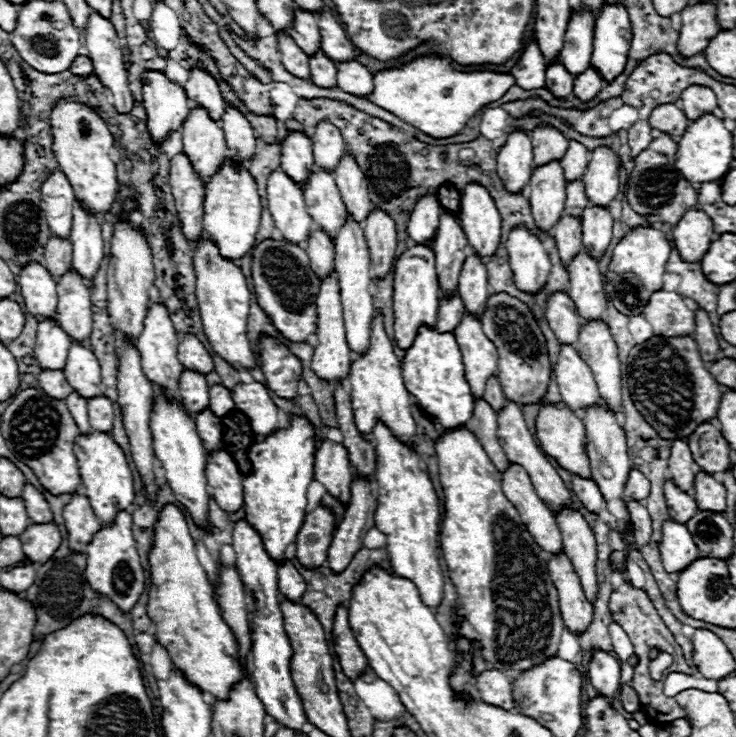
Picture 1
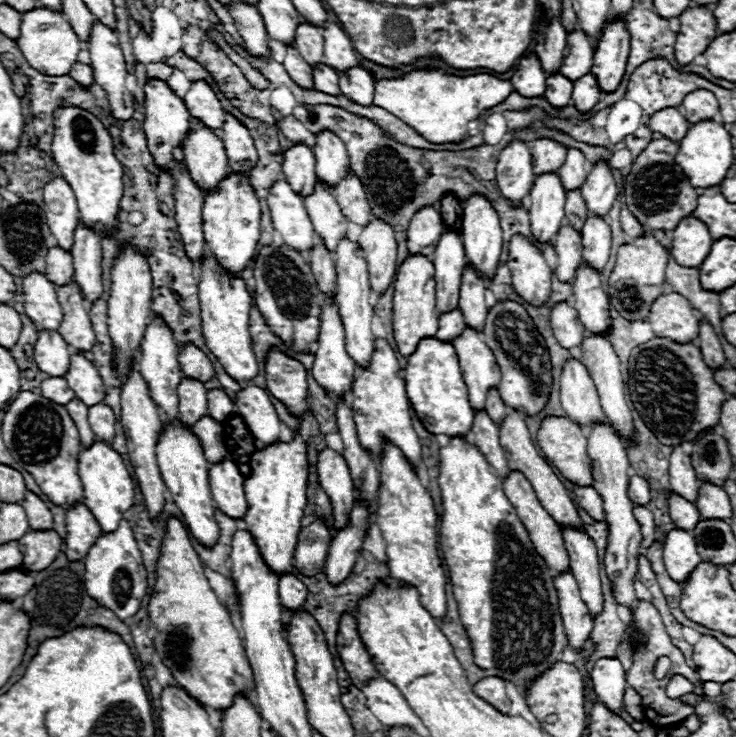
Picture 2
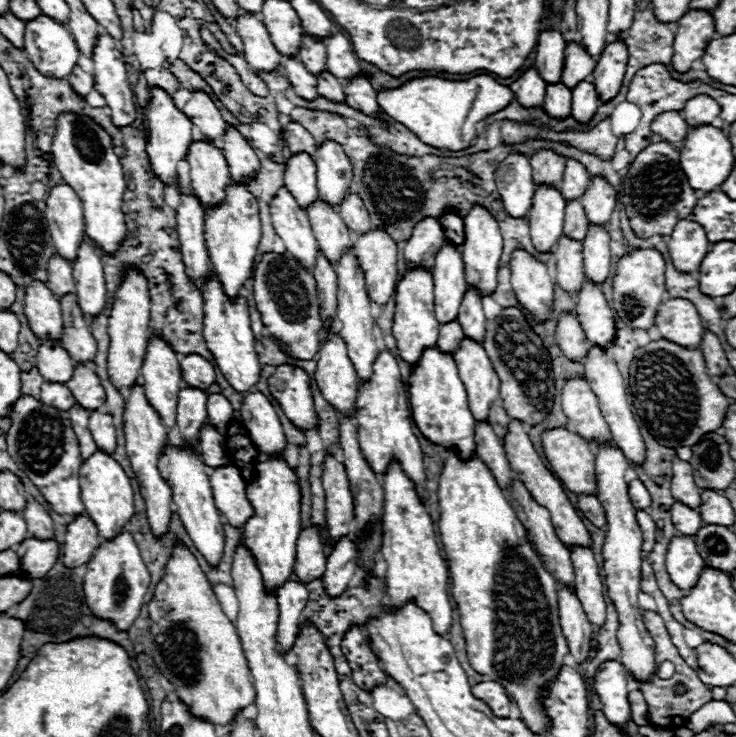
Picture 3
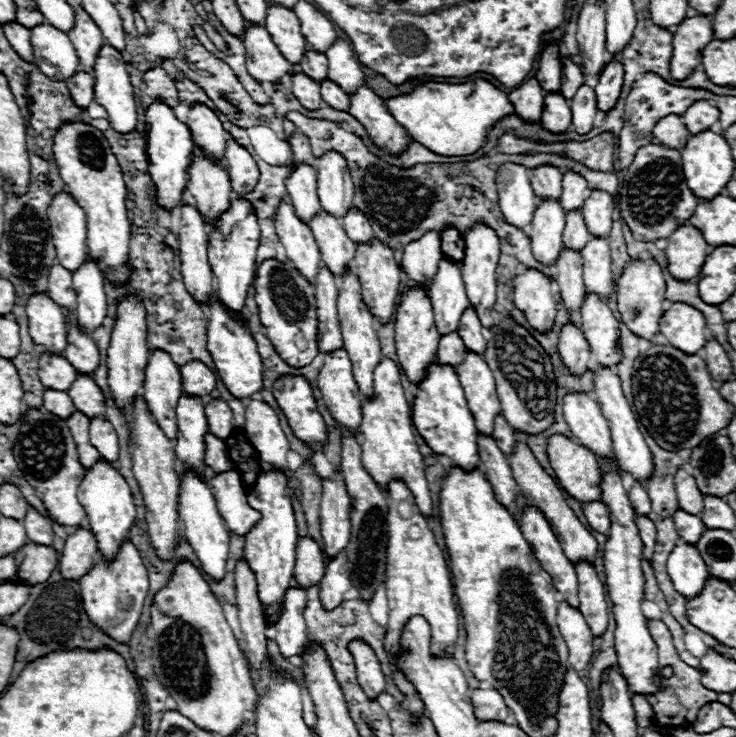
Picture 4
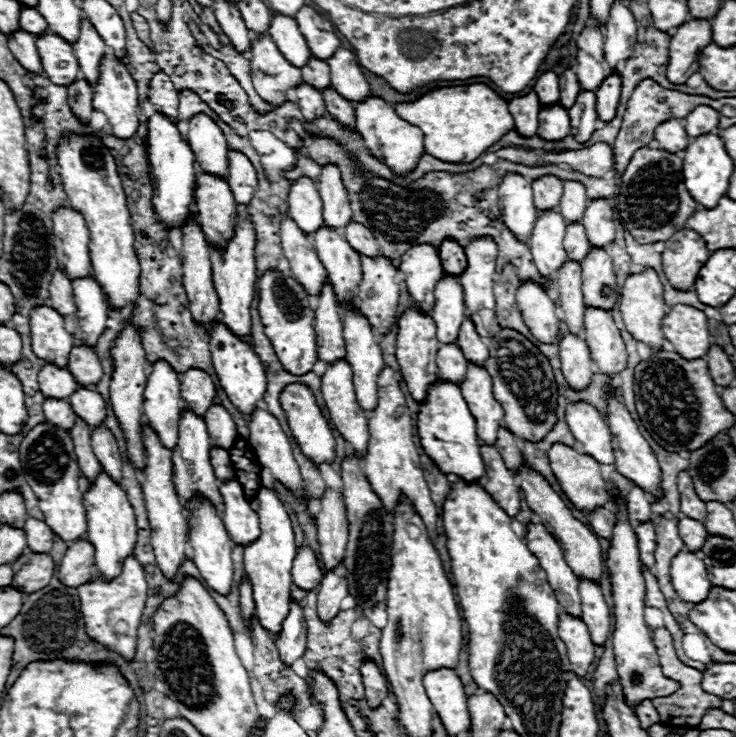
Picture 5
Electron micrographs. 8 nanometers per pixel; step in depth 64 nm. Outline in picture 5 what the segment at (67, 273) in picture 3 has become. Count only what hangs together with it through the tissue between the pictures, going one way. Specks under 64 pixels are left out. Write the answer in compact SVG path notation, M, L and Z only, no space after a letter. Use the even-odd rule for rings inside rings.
M56 270L50 280L50 306L56 308L62 316L76 312L76 300L72 292L72 282L64 270Z

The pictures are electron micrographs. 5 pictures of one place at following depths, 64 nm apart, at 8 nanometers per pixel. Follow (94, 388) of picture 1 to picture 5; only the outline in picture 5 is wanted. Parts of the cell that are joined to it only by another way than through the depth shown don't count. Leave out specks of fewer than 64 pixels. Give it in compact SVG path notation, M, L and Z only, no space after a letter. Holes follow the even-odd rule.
M78 384L76 392L72 392L72 396L70 396L70 404L72 404L74 412L90 426L90 430L104 424L106 402L94 388Z

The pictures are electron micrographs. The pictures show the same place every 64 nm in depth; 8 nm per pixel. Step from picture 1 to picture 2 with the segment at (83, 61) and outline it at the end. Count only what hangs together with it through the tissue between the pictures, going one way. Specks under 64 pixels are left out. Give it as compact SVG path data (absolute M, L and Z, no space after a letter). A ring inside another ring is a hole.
M76 62L70 70L70 76L80 82L82 86L90 86L92 84L92 68L88 64L82 64L82 62Z

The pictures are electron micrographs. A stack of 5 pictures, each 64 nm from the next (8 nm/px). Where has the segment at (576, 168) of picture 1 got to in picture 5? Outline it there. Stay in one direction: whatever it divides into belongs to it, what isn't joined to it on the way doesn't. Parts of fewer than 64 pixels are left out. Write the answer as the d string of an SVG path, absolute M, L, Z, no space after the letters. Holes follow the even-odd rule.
M564 180L564 194L562 194L562 202L560 202L560 212L564 214L566 222L580 220L588 202L590 202L590 198L588 198L586 186L582 182Z

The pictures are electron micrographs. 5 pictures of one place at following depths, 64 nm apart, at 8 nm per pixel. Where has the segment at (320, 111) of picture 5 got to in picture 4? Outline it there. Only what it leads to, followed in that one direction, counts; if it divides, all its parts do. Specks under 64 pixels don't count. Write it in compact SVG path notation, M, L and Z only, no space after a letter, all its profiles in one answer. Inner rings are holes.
M296 70L290 76L290 86L294 96L302 102L304 108L308 110L316 110L322 104L322 96L320 96L320 84L316 80L312 80L310 76L304 76L304 72Z

